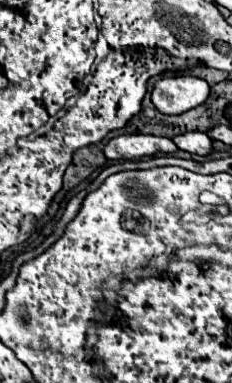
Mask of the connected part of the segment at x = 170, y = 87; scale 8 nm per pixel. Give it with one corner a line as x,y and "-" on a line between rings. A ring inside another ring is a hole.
177,76
157,80
151,100
161,114
183,114
209,98
211,86
203,78

